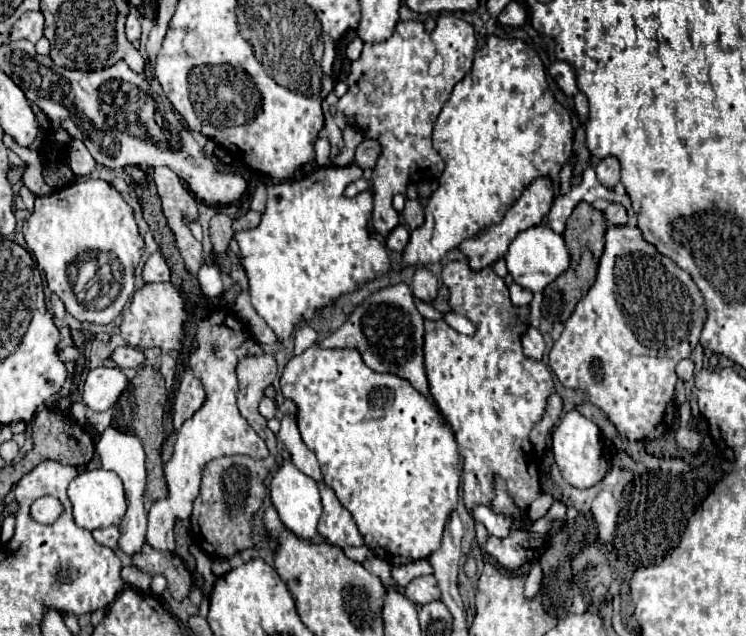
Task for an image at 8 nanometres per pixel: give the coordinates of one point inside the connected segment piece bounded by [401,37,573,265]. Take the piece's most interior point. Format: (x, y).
(502, 128)

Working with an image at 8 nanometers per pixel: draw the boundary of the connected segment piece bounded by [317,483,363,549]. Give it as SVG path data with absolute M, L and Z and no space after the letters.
M325 483L319 485L319 491L321 491L321 501L323 501L323 515L317 527L319 535L341 549L351 547L351 545L361 545L363 537L353 517L339 505L335 493Z

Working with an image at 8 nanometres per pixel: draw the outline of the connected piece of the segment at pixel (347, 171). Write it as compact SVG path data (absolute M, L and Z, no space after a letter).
M357 165L347 167L319 167L299 181L283 181L277 185L267 185L267 207L263 211L261 223L255 229L235 233L239 243L241 265L249 279L251 303L255 311L265 319L273 329L279 341L285 341L293 335L295 325L311 323L317 317L317 311L345 295L361 289L367 281L379 279L391 269L391 261L385 245L369 235L367 223L373 209L373 193L361 193L353 199L343 197L347 185L361 177Z

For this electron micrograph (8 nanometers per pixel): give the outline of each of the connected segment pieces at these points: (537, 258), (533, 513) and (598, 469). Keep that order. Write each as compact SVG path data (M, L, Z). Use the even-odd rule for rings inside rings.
M531 227L527 231L521 231L513 243L509 245L509 251L505 255L507 269L513 277L513 281L531 291L531 293L541 293L549 283L553 283L567 267L569 267L569 253L565 247L565 241L561 235L553 233L549 227Z
M543 493L541 497L537 497L537 499L531 503L531 507L529 507L529 517L531 517L533 521L537 521L537 519L545 517L545 515L549 513L549 509L551 509L551 505L553 505L553 503L555 503L555 499L553 499L551 495Z
M569 411L561 417L561 421L553 429L553 455L555 463L561 469L561 475L567 483L579 489L587 489L597 485L605 477L607 471L607 461L602 455L601 433L599 427L583 417L579 411Z

